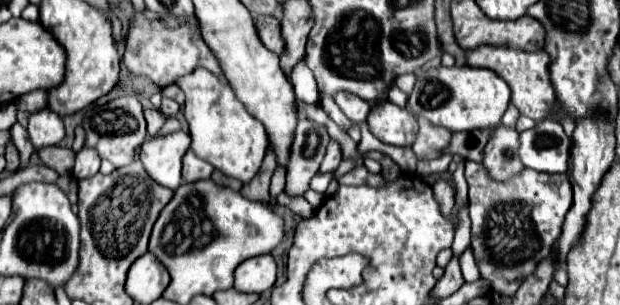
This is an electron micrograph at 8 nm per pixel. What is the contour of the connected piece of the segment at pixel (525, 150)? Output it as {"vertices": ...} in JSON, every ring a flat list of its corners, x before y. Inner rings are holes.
{"vertices":[[547,119,539,121,533,129,527,129,521,133,521,161,525,167,531,167,535,171,547,171,547,173,565,173,569,165,569,151,571,151,571,139,565,135,561,123]]}

